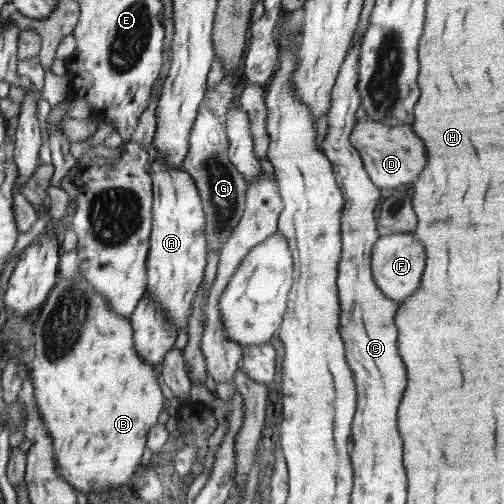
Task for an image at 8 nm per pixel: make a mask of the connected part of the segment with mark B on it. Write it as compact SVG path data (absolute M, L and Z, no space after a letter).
M80 268L74 280L58 276L54 288L35 316L32 333L34 358L29 372L35 406L46 432L52 438L57 472L76 493L105 493L133 482L133 475L146 450L148 431L163 412L165 396L154 374L154 367L138 357L133 332L131 318L118 316L108 302L94 292Z

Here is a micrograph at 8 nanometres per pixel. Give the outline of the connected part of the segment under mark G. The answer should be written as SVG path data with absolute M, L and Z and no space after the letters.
M200 104L198 116L194 120L192 133L190 136L190 150L184 160L184 170L194 178L198 196L202 200L202 210L206 216L206 236L207 247L220 254L222 246L230 238L234 227L238 226L242 214L244 214L244 202L246 202L245 191L248 186L244 176L230 162L228 158L229 139L222 122L206 104Z

